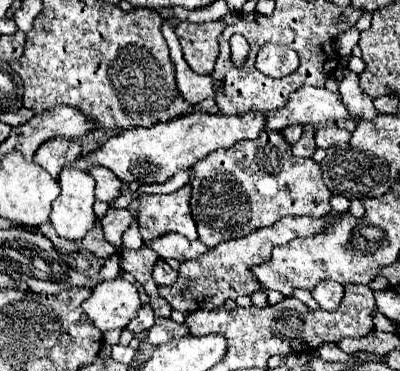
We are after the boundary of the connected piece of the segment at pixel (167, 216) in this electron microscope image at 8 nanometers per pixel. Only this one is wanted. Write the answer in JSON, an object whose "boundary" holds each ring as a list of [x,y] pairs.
{"boundary":[[[190,184],[172,194],[140,194],[136,222],[146,242],[168,232],[196,240],[196,224],[190,212]]]}

